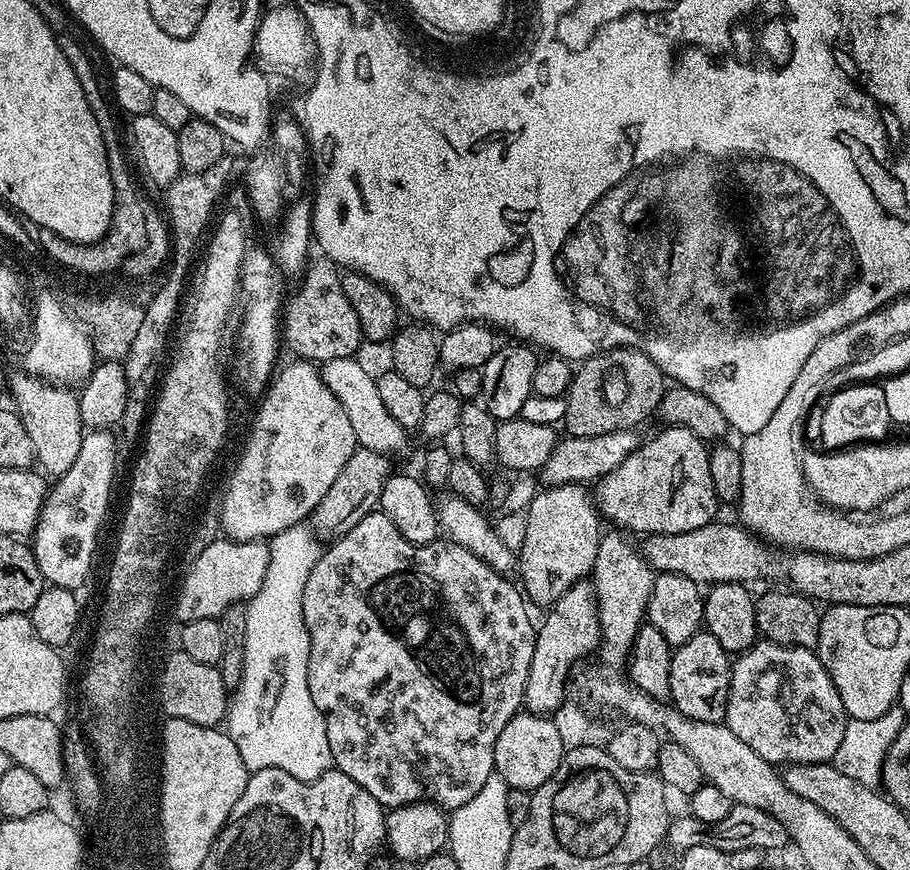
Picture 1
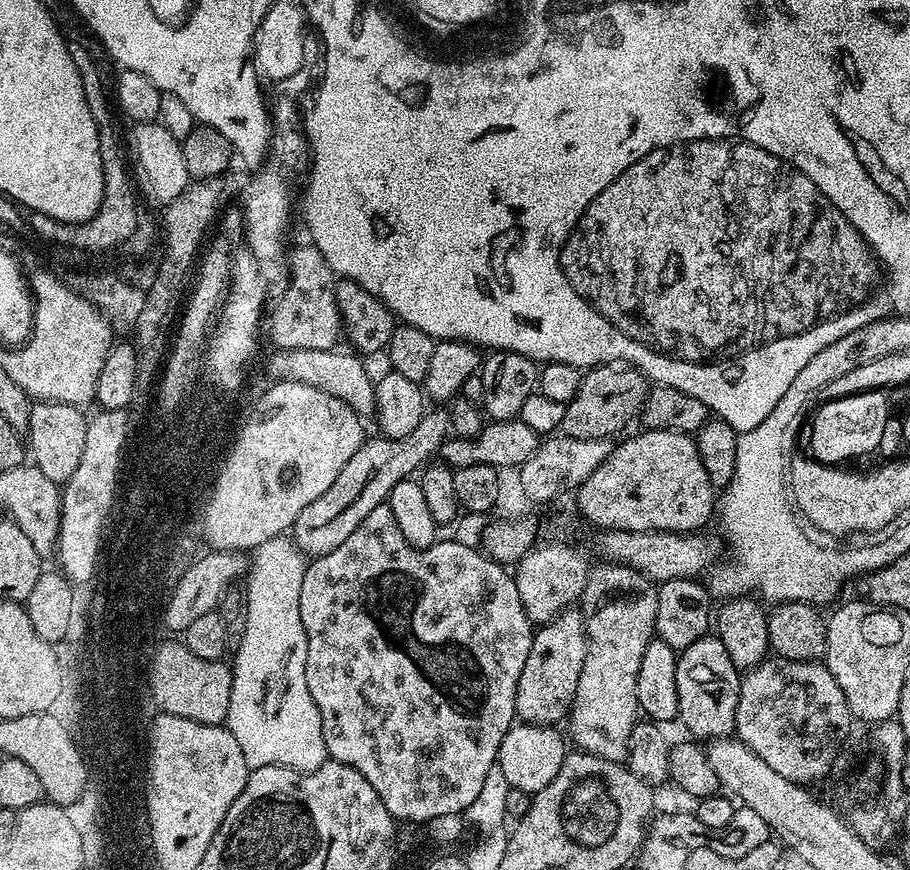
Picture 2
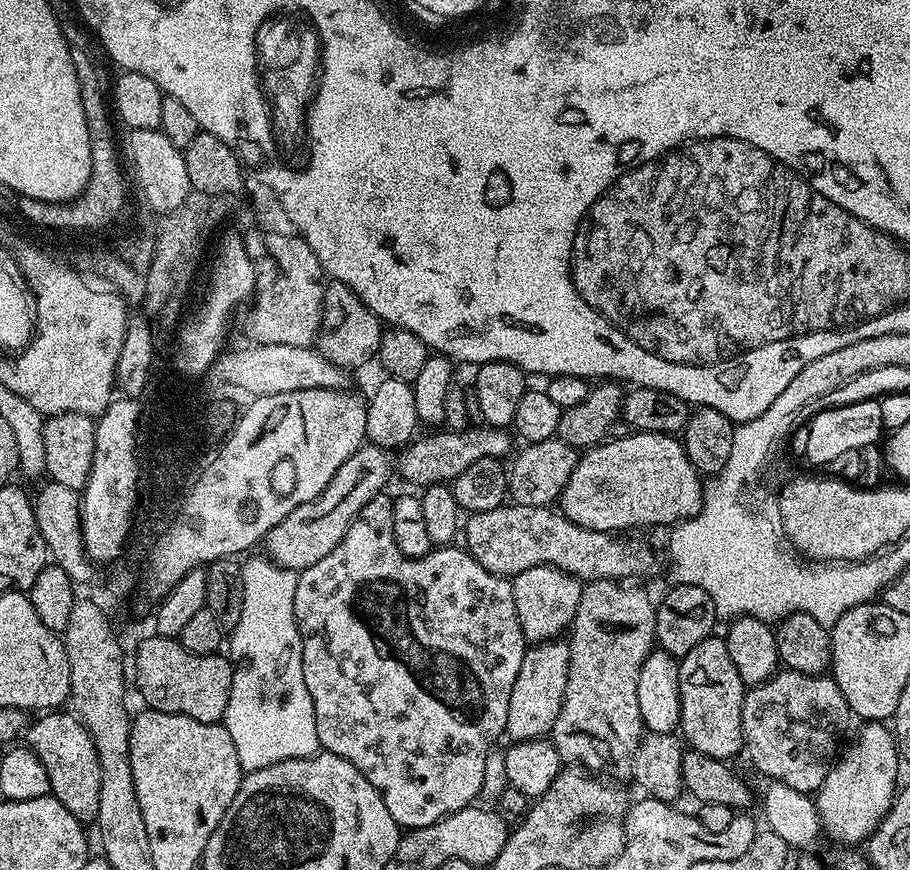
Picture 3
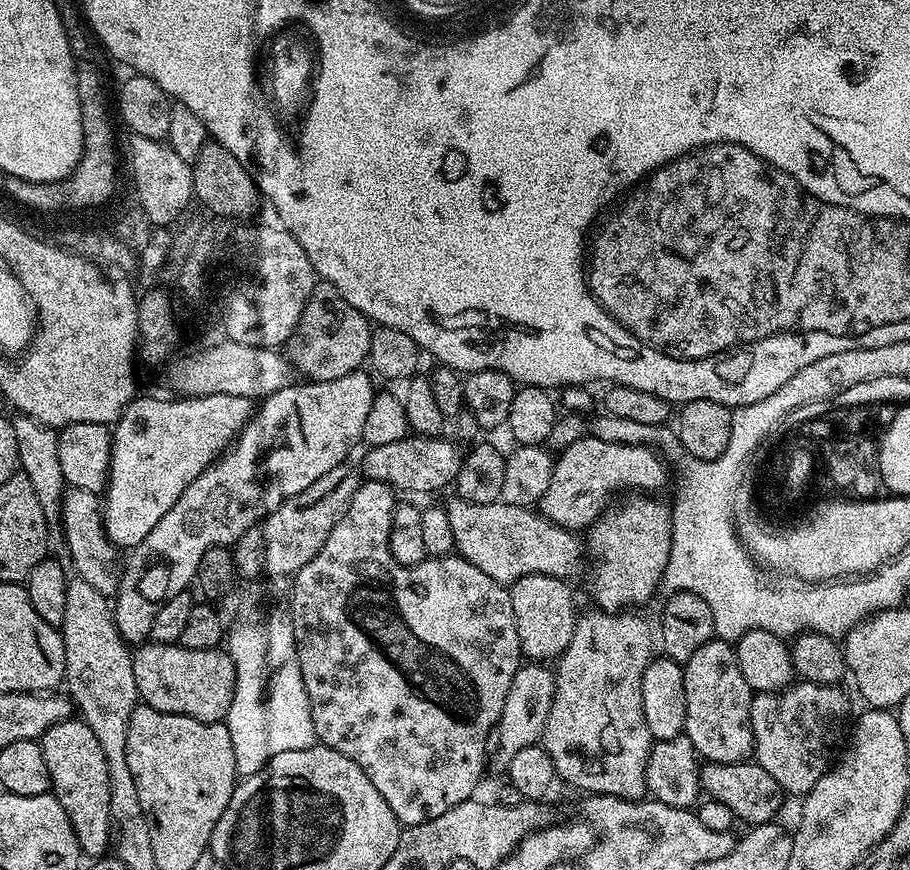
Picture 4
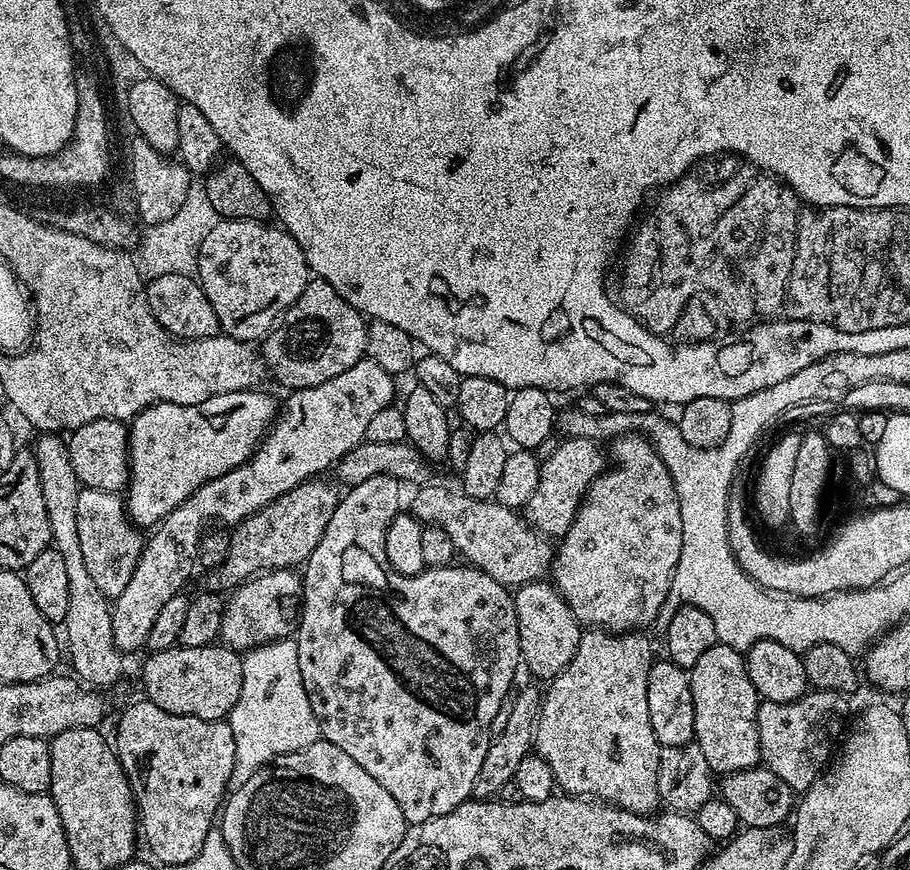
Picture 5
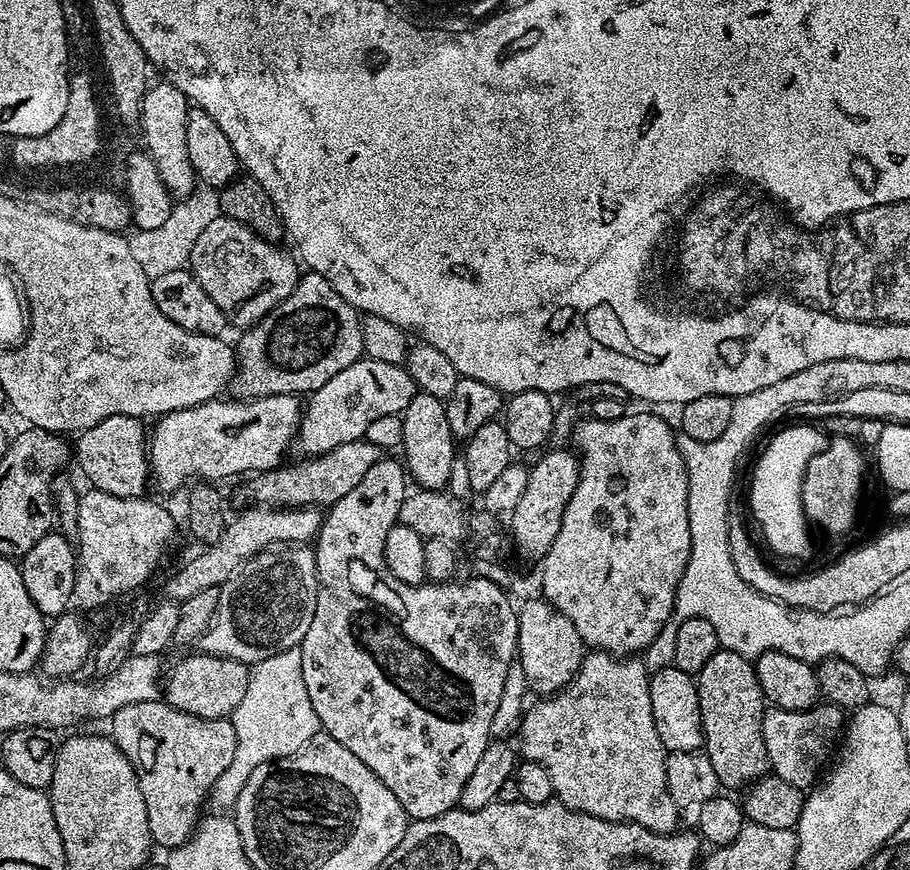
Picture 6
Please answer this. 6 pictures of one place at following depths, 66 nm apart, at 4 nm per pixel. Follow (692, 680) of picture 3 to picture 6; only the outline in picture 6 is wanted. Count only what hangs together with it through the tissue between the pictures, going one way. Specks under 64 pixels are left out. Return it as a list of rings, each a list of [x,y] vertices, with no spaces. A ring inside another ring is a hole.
[[[720,648],[712,655],[710,662],[706,662],[706,666],[702,666],[702,670],[696,673],[694,679],[704,731],[702,748],[710,758],[710,766],[714,766],[714,774],[718,774],[720,787],[724,790],[747,789],[770,772],[766,754],[766,738],[762,738],[766,701],[762,694],[762,686],[756,677],[756,665],[749,657]]]

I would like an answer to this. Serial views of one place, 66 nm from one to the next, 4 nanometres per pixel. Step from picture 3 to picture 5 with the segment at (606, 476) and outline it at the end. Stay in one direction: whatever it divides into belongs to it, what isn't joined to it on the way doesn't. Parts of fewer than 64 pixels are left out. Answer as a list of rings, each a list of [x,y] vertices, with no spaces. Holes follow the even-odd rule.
[[[564,438],[561,439],[558,450],[541,463],[538,487],[530,497],[530,502],[522,509],[524,519],[541,536],[559,538],[568,533],[585,494],[595,480],[604,473],[606,452],[600,448],[603,447],[590,438]]]

